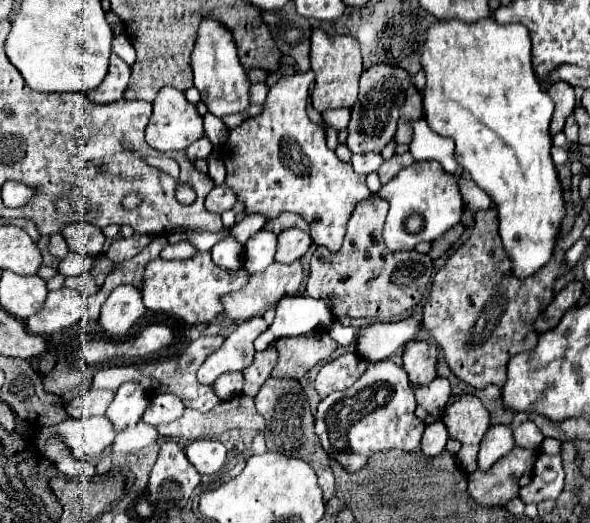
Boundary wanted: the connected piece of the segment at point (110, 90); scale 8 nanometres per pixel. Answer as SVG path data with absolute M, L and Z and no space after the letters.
M112 54L112 62L110 62L110 68L108 68L104 82L100 84L98 90L90 90L86 96L96 104L118 102L118 100L124 98L130 74L132 74L130 66L120 56Z

